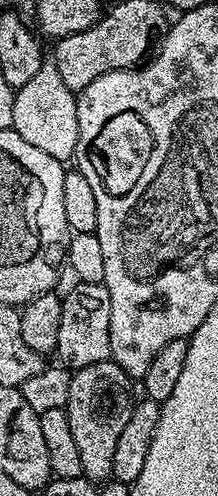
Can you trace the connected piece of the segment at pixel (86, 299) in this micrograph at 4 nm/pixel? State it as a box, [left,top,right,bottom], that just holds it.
[55,281,111,371]

